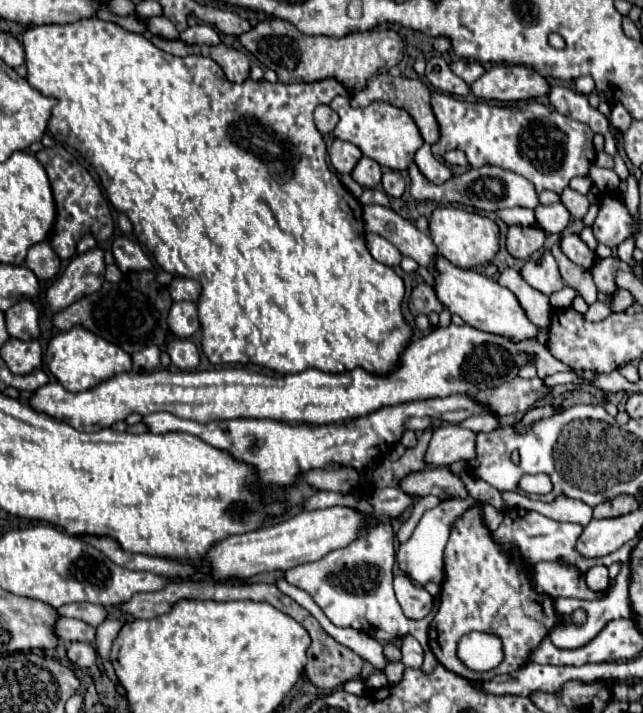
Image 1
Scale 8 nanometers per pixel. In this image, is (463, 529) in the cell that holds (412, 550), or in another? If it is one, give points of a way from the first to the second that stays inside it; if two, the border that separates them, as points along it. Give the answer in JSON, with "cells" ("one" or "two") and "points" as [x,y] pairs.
{"cells":"two","points":[[441,584],[445,580],[444,552],[454,524],[468,510],[478,507],[481,510],[481,519],[484,526],[492,533]]}

